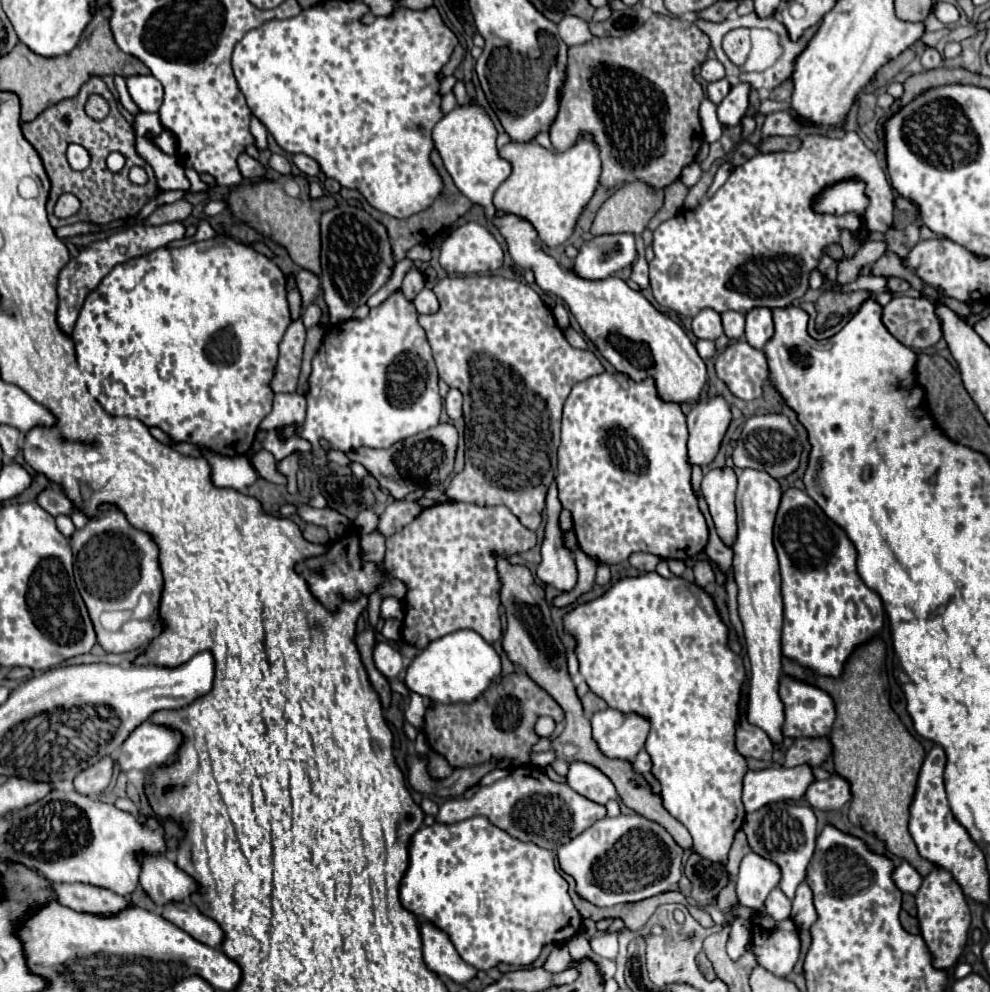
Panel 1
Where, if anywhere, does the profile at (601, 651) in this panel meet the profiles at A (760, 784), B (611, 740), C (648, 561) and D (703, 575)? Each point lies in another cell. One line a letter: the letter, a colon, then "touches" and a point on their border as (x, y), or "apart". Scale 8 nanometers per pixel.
A: touches (741, 793)
B: touches (638, 714)
C: touches (647, 572)
D: touches (698, 586)

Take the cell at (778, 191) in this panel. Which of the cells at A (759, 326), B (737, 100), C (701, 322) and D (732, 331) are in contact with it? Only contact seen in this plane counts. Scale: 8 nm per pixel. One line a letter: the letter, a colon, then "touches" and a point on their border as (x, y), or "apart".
A: touches (758, 307)
B: apart
C: touches (707, 308)
D: touches (733, 310)

